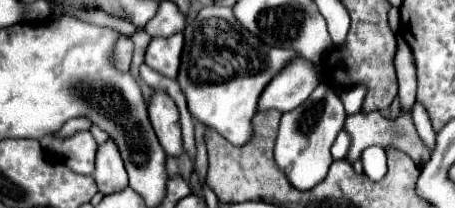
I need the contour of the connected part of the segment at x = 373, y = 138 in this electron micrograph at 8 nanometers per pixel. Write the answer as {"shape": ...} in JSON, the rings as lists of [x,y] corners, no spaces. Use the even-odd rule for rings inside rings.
{"shape":[[[371,111],[371,113],[355,113],[355,115],[349,115],[345,119],[343,129],[351,137],[351,145],[349,145],[349,151],[347,151],[347,161],[351,161],[351,163],[355,163],[359,159],[359,153],[365,147],[369,147],[369,145],[379,145],[383,149],[391,149],[391,147],[393,149],[399,149],[399,151],[411,155],[415,159],[415,163],[419,163],[419,165],[425,165],[429,161],[429,157],[431,157],[429,149],[421,143],[419,135],[417,135],[417,131],[413,127],[412,115],[409,115],[409,113],[401,113],[395,121],[389,121],[389,119],[381,117],[377,111]]]}

